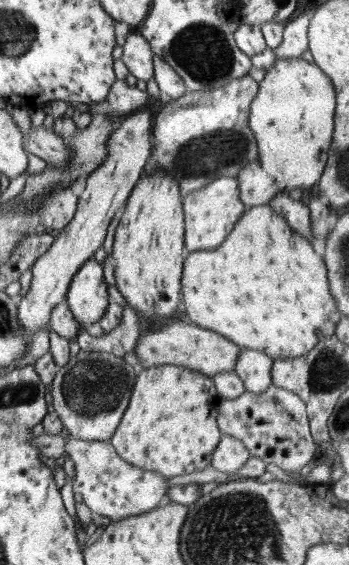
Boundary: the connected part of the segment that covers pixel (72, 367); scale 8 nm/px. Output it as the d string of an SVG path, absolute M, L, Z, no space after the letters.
M82 350L72 356L66 365L58 368L51 384L50 400L70 436L83 441L110 440L128 408L138 371L123 357L108 352Z

